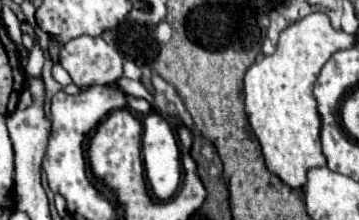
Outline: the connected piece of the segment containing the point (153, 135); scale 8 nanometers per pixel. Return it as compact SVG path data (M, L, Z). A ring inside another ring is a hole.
M150 112L143 120L142 135L142 156L144 161L144 170L148 174L148 186L150 192L158 200L170 200L176 194L178 188L178 178L182 180L182 158L180 158L180 148L176 142L176 136L172 128L166 124L166 120L158 112ZM168 176L172 176L172 184L168 184Z

